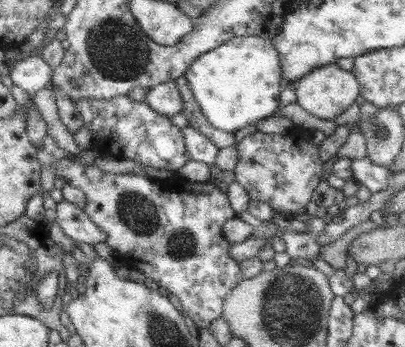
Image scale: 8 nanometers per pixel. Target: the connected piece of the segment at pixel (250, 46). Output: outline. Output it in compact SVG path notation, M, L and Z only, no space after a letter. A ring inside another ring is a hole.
M254 36L233 37L199 56L184 75L201 113L213 127L229 133L273 114L283 89L279 53L270 40Z

